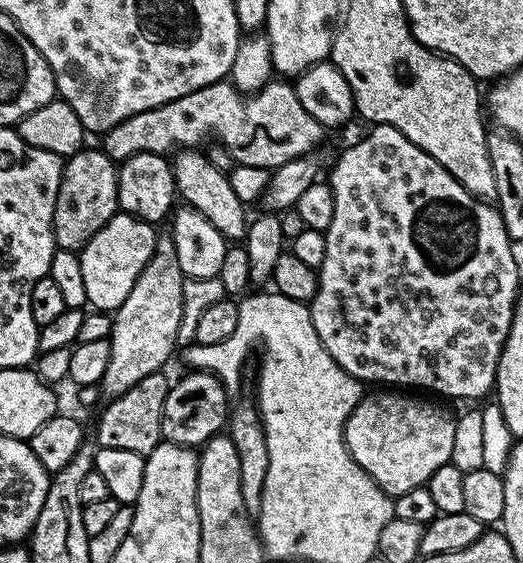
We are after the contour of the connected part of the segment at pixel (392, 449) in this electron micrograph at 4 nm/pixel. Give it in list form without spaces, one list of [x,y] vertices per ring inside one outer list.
[[[374,389],[363,394],[361,401],[354,406],[346,422],[346,447],[352,453],[356,465],[376,481],[376,485],[385,495],[396,497],[400,493],[408,493],[408,489],[425,487],[426,483],[440,469],[440,465],[451,462],[452,445],[456,441],[456,425],[458,420],[455,412],[445,411],[433,403],[430,397],[417,399],[417,394],[403,393],[398,389]]]

